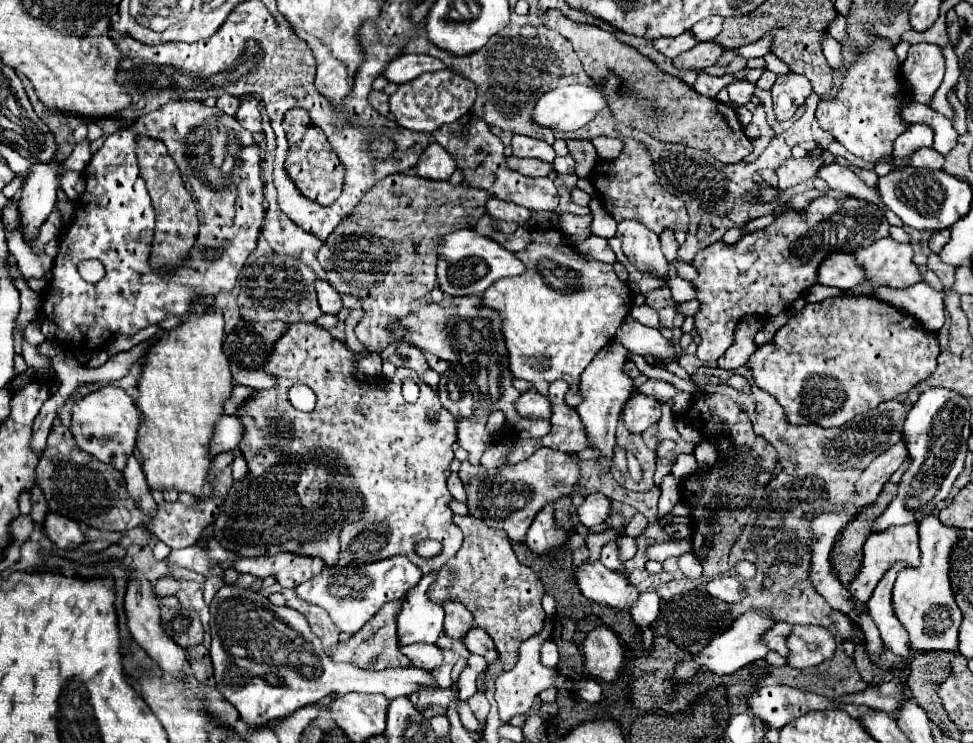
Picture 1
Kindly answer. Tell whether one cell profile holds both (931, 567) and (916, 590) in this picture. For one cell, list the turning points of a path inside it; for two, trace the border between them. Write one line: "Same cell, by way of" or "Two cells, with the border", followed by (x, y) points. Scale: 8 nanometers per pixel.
Same cell, by way of (928, 579)

